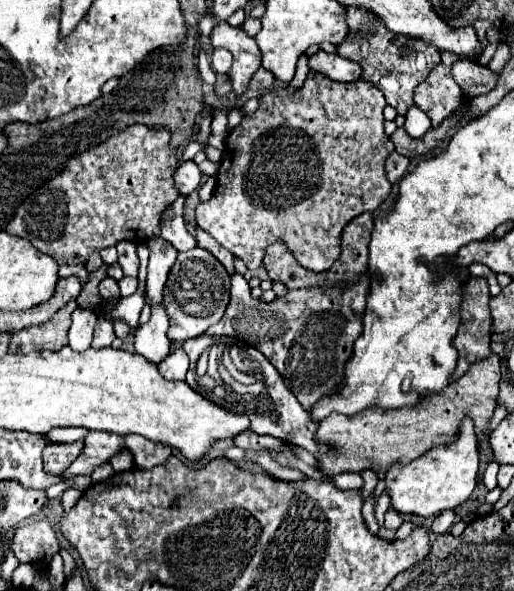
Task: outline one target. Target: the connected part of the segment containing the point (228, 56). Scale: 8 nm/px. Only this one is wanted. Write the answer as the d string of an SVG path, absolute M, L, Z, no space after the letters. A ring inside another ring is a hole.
M214 49L211 56L212 69L222 75L228 73L232 65L232 53L228 49Z

